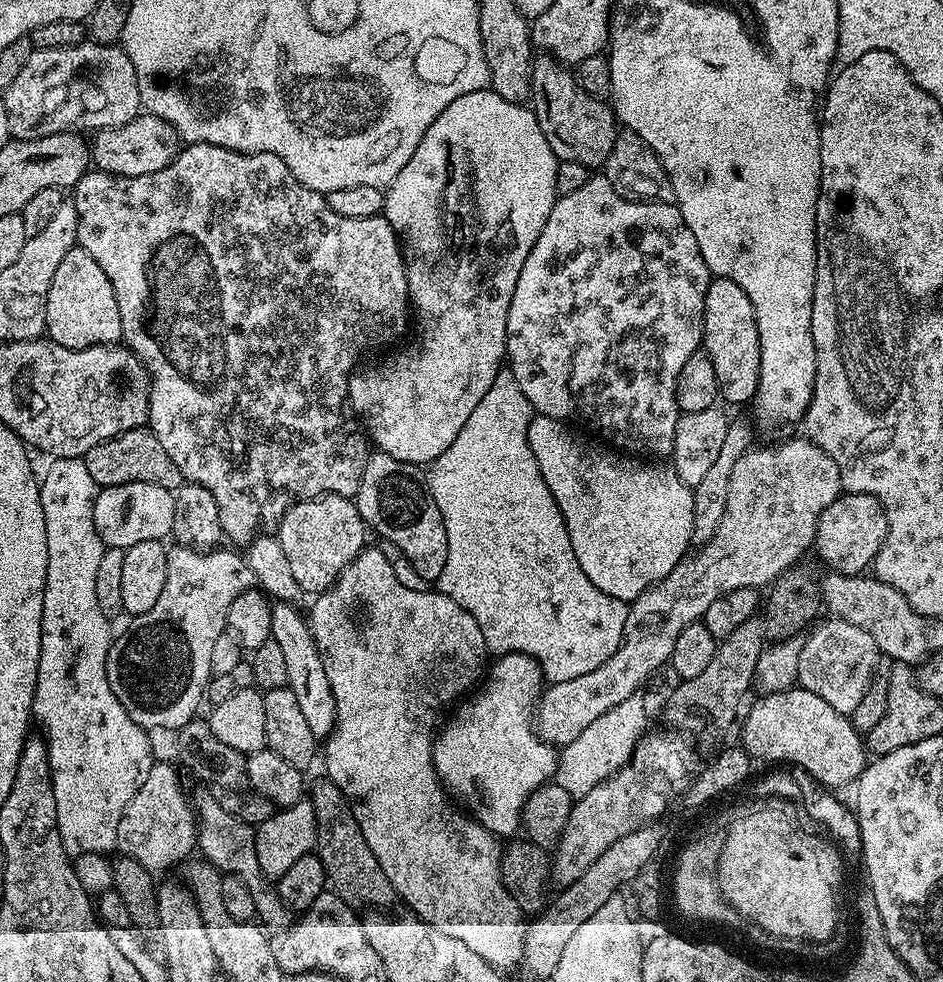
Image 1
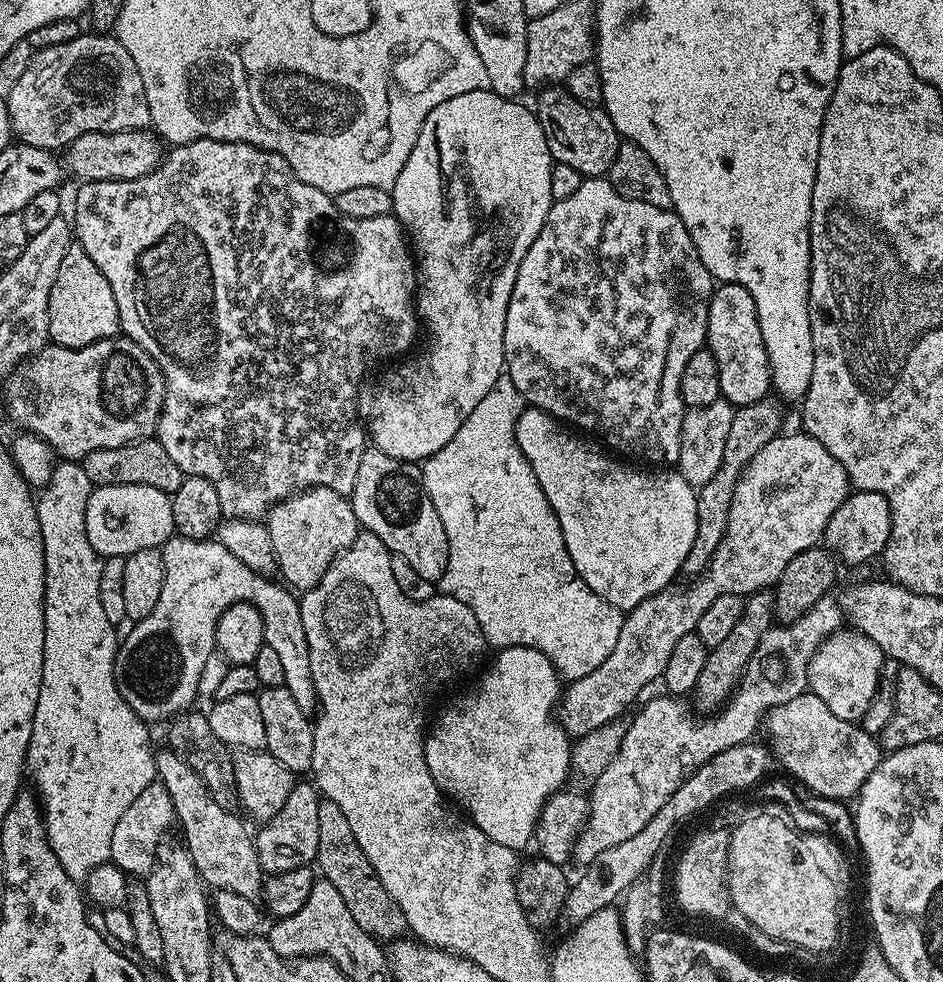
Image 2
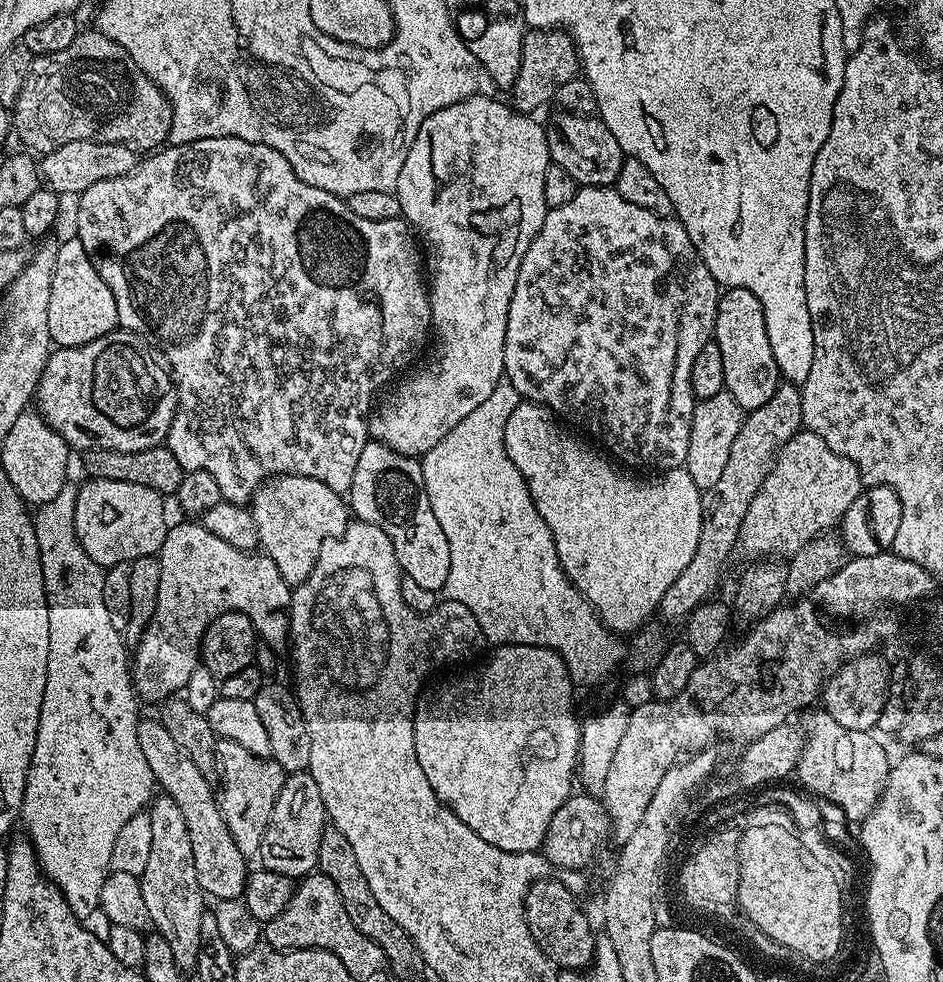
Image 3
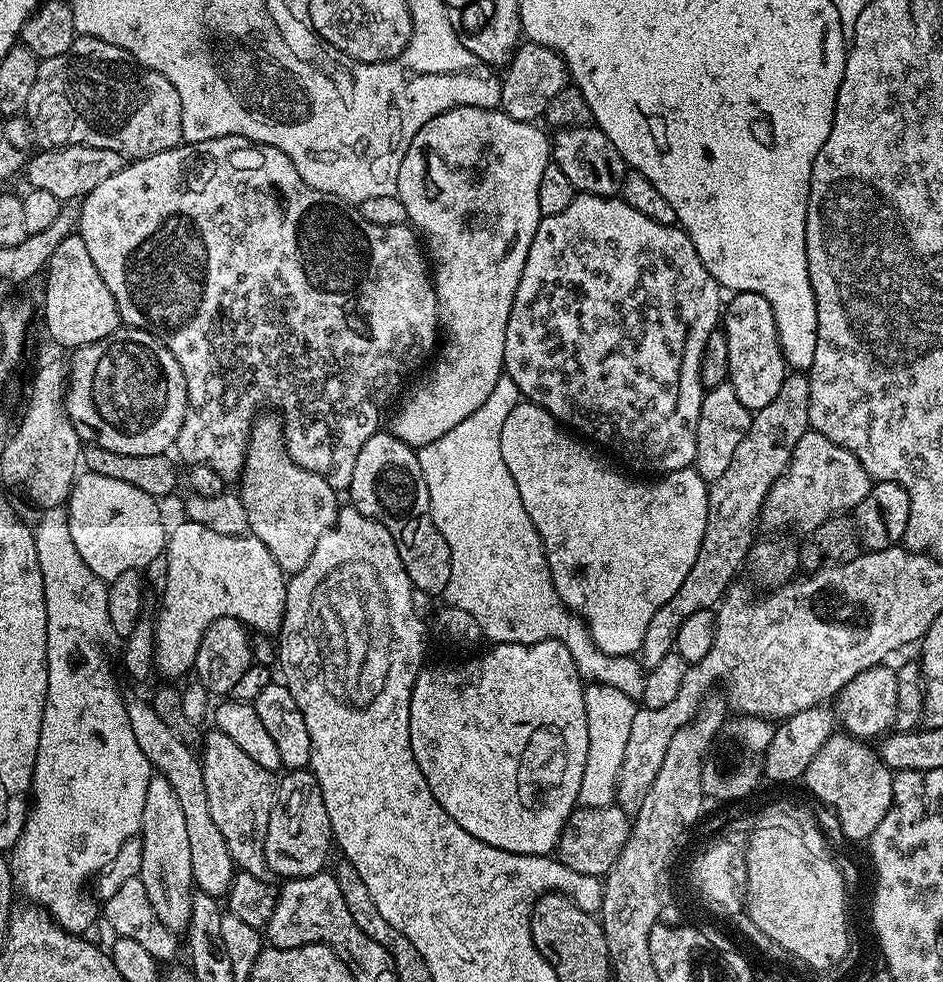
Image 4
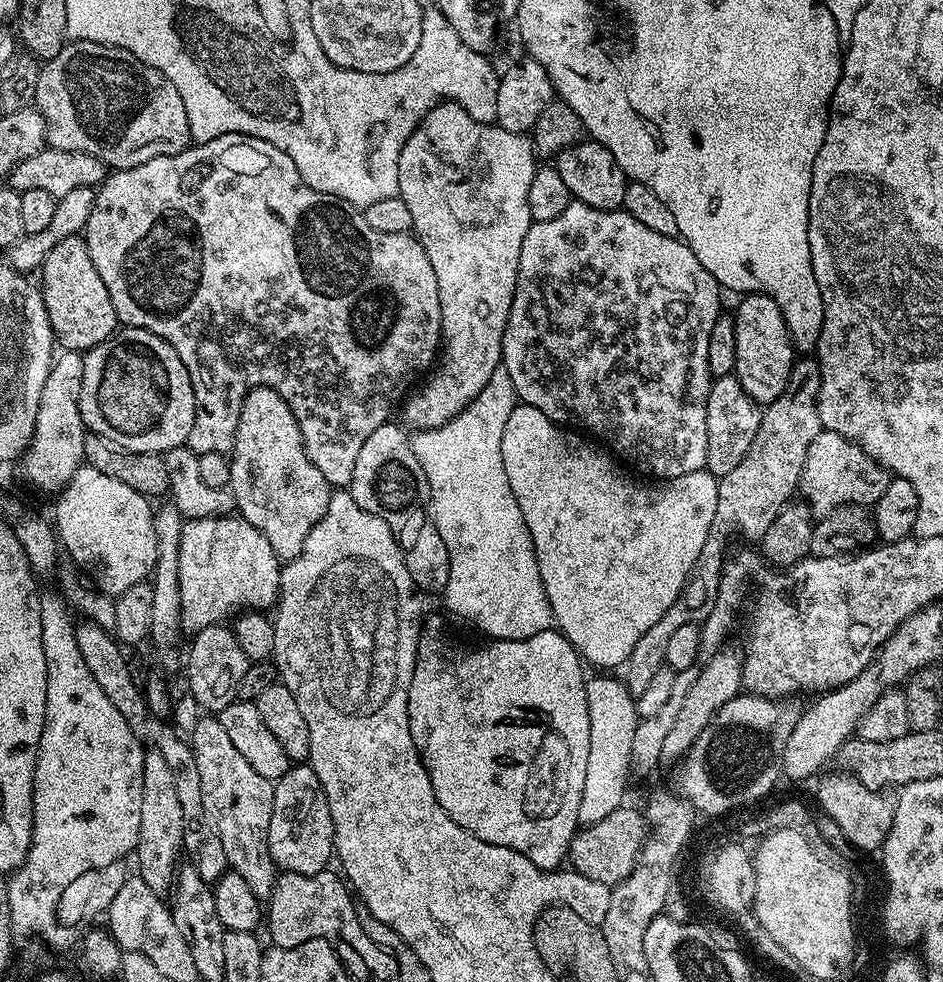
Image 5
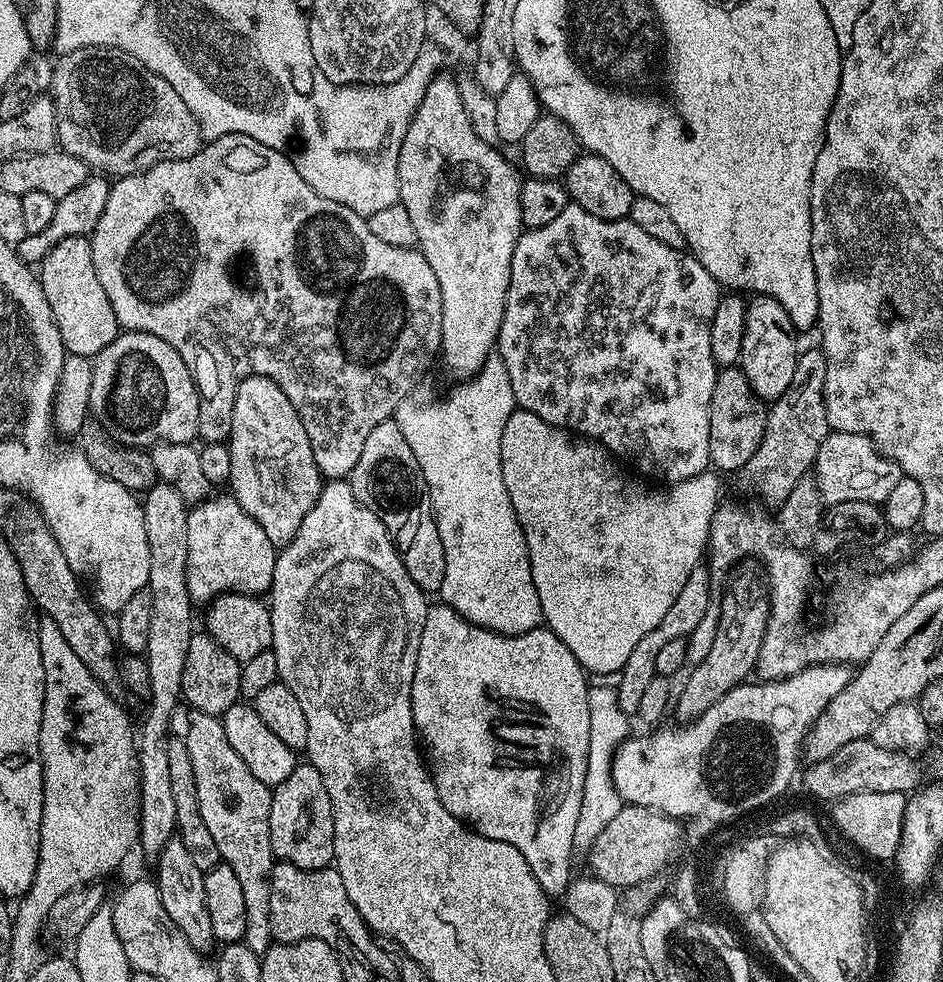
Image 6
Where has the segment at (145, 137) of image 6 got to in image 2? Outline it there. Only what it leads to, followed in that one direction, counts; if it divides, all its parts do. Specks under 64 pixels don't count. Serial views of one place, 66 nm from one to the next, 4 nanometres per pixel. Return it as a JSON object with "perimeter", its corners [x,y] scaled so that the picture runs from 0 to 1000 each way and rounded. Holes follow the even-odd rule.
{"perimeter":[[[87,35],[83,39],[78,39],[69,45],[41,50],[41,52],[35,56],[32,67],[28,67],[28,75],[23,75],[23,80],[15,87],[15,92],[11,92],[11,96],[6,100],[8,103],[8,123],[13,129],[14,140],[16,140],[20,146],[40,149],[41,151],[50,151],[52,153],[68,153],[71,152],[78,141],[83,141],[87,136],[95,136],[97,134],[153,132],[160,127],[159,108],[155,102],[155,92],[151,88],[151,75],[146,75],[146,67],[142,67],[142,59],[138,59],[138,55],[134,55],[134,47],[129,47],[127,42],[119,35],[94,36],[95,37],[93,37],[93,35]]]}

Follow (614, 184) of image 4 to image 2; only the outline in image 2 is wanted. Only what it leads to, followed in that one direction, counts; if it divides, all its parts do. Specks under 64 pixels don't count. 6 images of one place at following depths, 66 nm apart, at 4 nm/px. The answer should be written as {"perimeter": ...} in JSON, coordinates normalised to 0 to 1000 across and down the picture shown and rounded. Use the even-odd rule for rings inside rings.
{"perimeter":[[[578,88],[572,91],[566,113],[573,121],[583,157],[591,167],[609,169],[616,180],[641,181],[649,171],[660,140],[639,109],[618,106],[607,99],[598,88]]]}

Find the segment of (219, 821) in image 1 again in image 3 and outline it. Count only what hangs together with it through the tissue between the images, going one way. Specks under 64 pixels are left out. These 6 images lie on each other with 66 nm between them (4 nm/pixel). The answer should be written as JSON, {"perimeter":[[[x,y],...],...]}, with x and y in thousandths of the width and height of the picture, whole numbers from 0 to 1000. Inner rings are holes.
{"perimeter":[[[150,732],[146,739],[146,757],[151,769],[163,791],[164,797],[172,801],[173,810],[185,813],[189,817],[189,825],[193,825],[193,834],[197,836],[197,845],[201,845],[201,866],[206,866],[206,886],[210,889],[210,902],[226,918],[253,916],[259,911],[259,900],[263,897],[264,877],[252,866],[252,857],[233,828],[230,808],[227,805],[222,791],[206,776],[201,776],[201,768],[185,756],[185,751],[176,743],[169,732]]]}

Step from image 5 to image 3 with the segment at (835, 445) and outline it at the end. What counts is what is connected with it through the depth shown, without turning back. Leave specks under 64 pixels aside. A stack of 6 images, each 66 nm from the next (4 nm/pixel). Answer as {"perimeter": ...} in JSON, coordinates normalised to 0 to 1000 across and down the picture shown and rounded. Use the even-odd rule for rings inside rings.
{"perimeter":[[[846,439],[823,461],[823,467],[819,469],[819,476],[814,478],[804,503],[800,503],[795,511],[795,519],[791,519],[791,527],[787,527],[784,561],[789,561],[793,568],[839,568],[846,560],[850,560],[850,556],[855,556],[855,552],[885,539],[913,500],[910,475],[906,475],[901,466],[884,462],[884,458],[880,458],[880,454],[876,454],[867,442]]]}

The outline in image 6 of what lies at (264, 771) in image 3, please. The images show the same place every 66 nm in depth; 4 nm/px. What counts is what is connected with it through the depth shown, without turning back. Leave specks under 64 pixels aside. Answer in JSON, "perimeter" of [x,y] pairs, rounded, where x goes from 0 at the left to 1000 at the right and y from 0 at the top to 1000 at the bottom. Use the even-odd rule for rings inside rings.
{"perimeter":[[[205,724],[201,747],[193,753],[201,768],[201,780],[206,780],[214,837],[218,837],[218,845],[223,845],[227,853],[227,862],[231,862],[234,877],[248,886],[248,894],[252,894],[252,902],[257,902],[257,914],[261,918],[258,959],[265,967],[278,971],[290,960],[286,947],[286,898],[291,879],[286,857],[288,802],[274,796],[274,792],[261,784],[261,776],[252,772],[248,760],[244,760],[240,752],[233,729]]]}

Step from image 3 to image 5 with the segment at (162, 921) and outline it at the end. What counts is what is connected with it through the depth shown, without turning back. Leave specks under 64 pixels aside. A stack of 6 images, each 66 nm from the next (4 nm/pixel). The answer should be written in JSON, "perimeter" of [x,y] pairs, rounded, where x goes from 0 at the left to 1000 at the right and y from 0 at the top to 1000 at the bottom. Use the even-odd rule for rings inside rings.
{"perimeter":[[[154,765],[151,776],[151,841],[142,877],[148,883],[145,884],[146,891],[151,898],[155,898],[155,902],[159,902],[159,906],[171,910],[181,909],[187,898],[187,885],[193,876],[195,837],[193,816],[189,814],[180,779],[170,766]]]}

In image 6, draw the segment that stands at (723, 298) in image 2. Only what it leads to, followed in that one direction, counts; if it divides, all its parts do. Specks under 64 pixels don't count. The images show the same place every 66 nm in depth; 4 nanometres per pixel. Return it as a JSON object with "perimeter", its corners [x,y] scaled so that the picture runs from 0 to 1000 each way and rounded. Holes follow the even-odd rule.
{"perimeter":[[[802,299],[792,307],[792,311],[791,330],[787,340],[787,360],[783,373],[791,381],[800,401],[804,401],[811,409],[818,409],[834,401],[834,393],[842,389],[846,336],[838,328],[838,320],[829,316],[829,308],[821,303]]]}

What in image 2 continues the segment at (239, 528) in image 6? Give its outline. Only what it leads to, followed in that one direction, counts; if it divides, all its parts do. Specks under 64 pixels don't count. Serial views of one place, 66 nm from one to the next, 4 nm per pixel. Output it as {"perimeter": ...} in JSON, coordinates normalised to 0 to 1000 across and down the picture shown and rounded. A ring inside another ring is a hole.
{"perimeter":[[[185,544],[173,554],[172,561],[175,592],[172,593],[168,615],[157,628],[143,632],[133,648],[130,645],[123,661],[121,688],[125,695],[125,703],[129,711],[134,711],[138,723],[142,723],[142,727],[146,727],[154,735],[178,735],[200,724],[205,720],[204,712],[209,712],[210,709],[210,690],[214,690],[214,678],[218,678],[218,670],[227,667],[231,629],[244,617],[262,611],[263,614],[273,617],[284,615],[280,643],[299,674],[301,701],[308,703],[308,708],[316,714],[316,719],[320,719],[322,725],[334,726],[337,714],[333,703],[333,690],[329,686],[329,660],[324,658],[324,644],[320,642],[317,610],[300,594],[292,595],[281,584],[265,580],[261,572],[252,572],[252,568],[248,568],[248,564],[244,564],[244,560],[240,560],[240,556],[235,556],[228,548],[207,550]]]}

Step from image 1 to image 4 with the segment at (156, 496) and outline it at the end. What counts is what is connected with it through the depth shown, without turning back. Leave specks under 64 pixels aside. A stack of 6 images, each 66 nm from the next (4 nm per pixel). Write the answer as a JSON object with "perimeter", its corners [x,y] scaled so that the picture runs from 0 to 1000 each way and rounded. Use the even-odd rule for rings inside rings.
{"perimeter":[[[94,480],[82,484],[70,516],[74,544],[87,572],[112,593],[135,582],[148,582],[164,570],[166,573],[176,557],[176,537],[165,513],[166,506],[134,491],[121,491],[121,487],[108,487],[108,483]]]}

